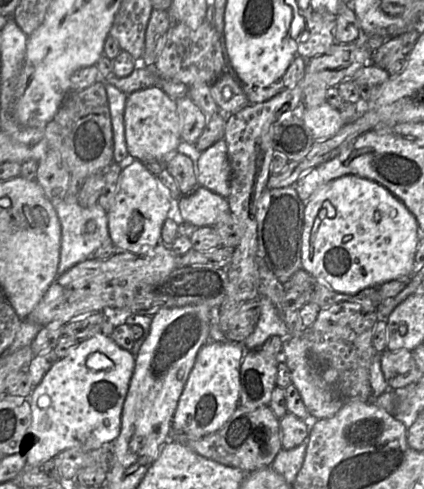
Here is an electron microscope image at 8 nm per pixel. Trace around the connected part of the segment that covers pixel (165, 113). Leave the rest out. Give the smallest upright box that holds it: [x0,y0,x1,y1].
[124,86,183,162]

